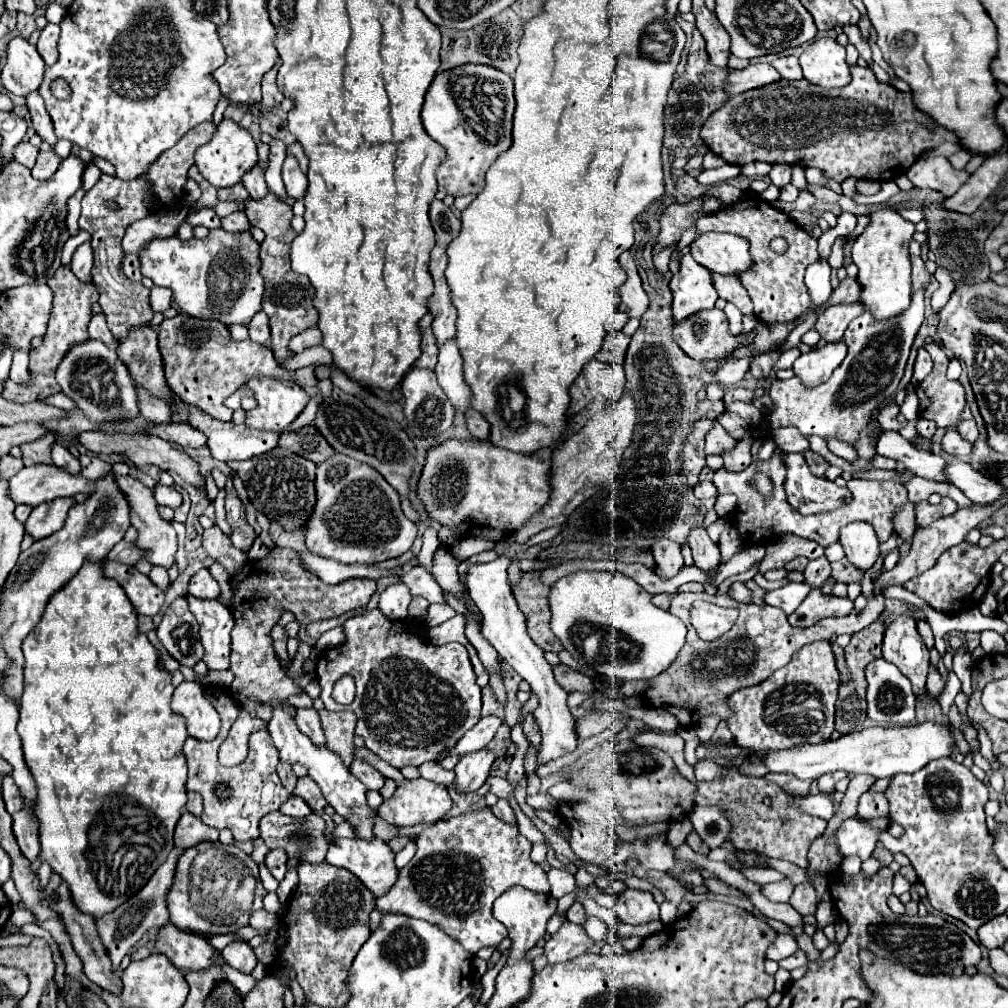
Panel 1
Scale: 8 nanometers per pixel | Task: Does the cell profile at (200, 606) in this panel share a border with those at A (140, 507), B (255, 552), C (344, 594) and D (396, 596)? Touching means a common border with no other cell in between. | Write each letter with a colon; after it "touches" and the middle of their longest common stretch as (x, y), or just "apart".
A: apart
B: apart
C: touches (230, 636)
D: apart

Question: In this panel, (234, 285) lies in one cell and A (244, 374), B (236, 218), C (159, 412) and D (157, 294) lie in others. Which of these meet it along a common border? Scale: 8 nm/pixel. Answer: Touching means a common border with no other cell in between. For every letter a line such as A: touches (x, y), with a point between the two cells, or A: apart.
A: touches (204, 318)
B: touches (233, 231)
C: apart
D: touches (169, 290)

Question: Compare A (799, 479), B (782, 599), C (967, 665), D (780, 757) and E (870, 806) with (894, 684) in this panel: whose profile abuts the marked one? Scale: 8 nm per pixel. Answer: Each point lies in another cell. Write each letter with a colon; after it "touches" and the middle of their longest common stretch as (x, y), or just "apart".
A: apart
B: apart
C: apart
D: touches (897, 725)
E: apart

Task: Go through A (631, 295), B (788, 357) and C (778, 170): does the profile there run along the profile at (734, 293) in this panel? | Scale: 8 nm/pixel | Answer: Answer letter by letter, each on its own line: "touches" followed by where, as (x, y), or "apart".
A: apart
B: apart
C: apart

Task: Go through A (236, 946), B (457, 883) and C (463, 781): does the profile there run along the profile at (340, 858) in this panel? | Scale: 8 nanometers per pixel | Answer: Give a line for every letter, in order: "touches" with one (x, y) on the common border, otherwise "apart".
A: apart
B: touches (391, 885)
C: apart

